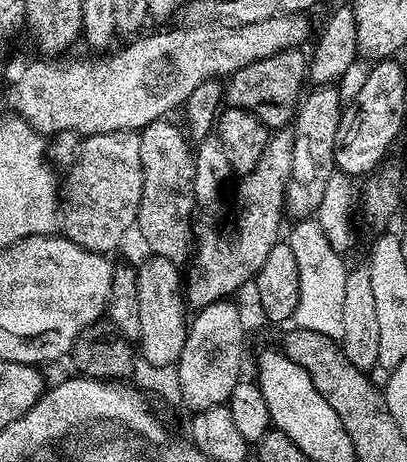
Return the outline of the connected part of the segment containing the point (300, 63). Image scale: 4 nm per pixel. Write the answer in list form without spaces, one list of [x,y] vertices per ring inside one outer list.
[[[302,50],[289,54],[269,56],[252,62],[229,77],[224,88],[224,96],[229,107],[243,108],[256,114],[265,122],[267,128],[277,130],[285,128],[295,119],[300,101],[304,96],[302,83],[308,80],[308,56]]]

